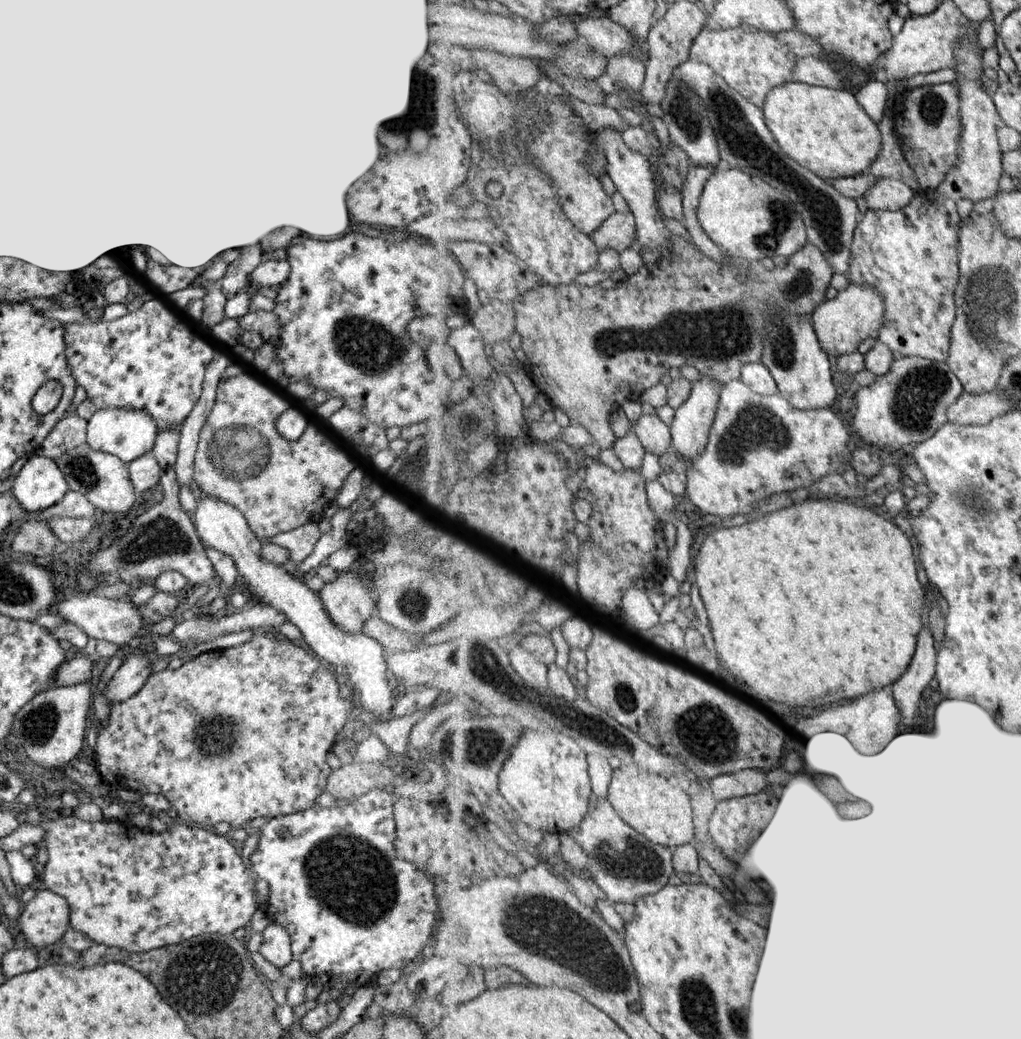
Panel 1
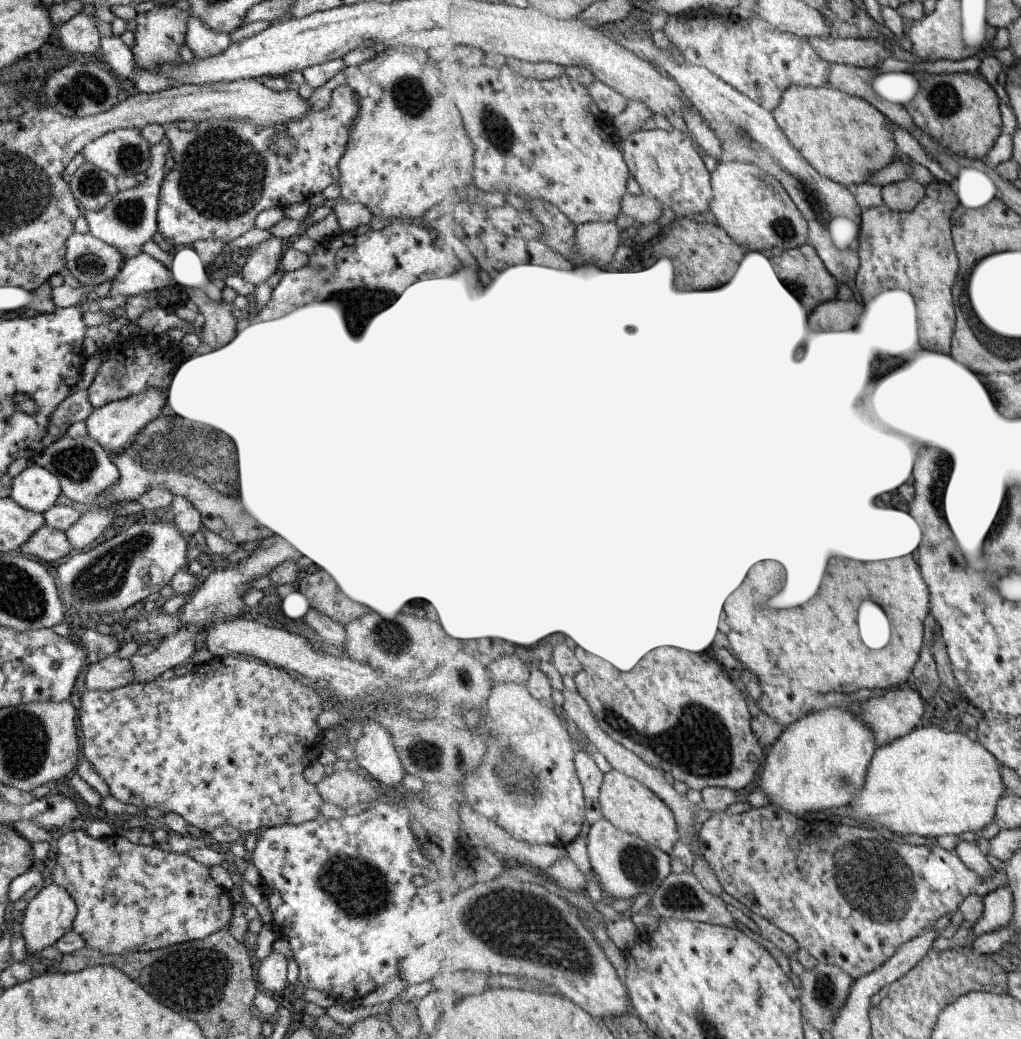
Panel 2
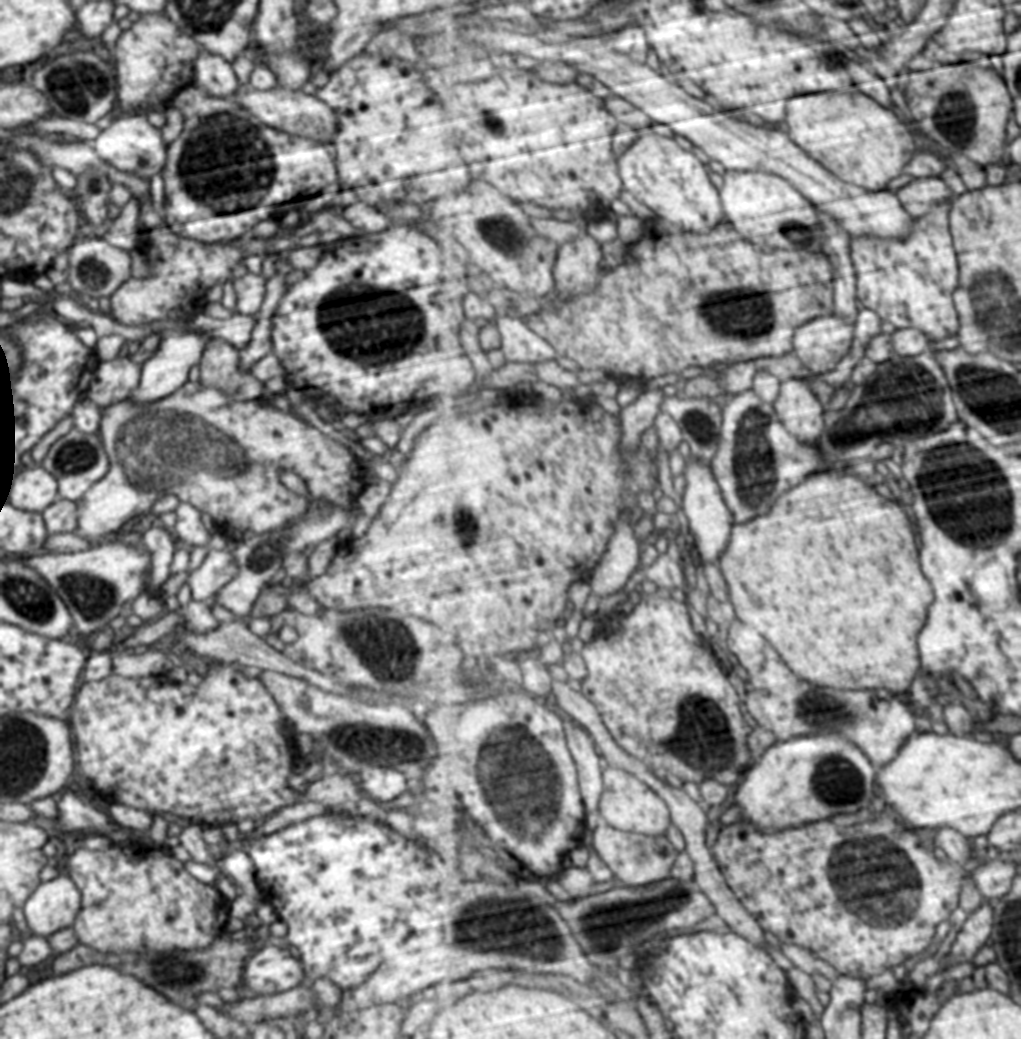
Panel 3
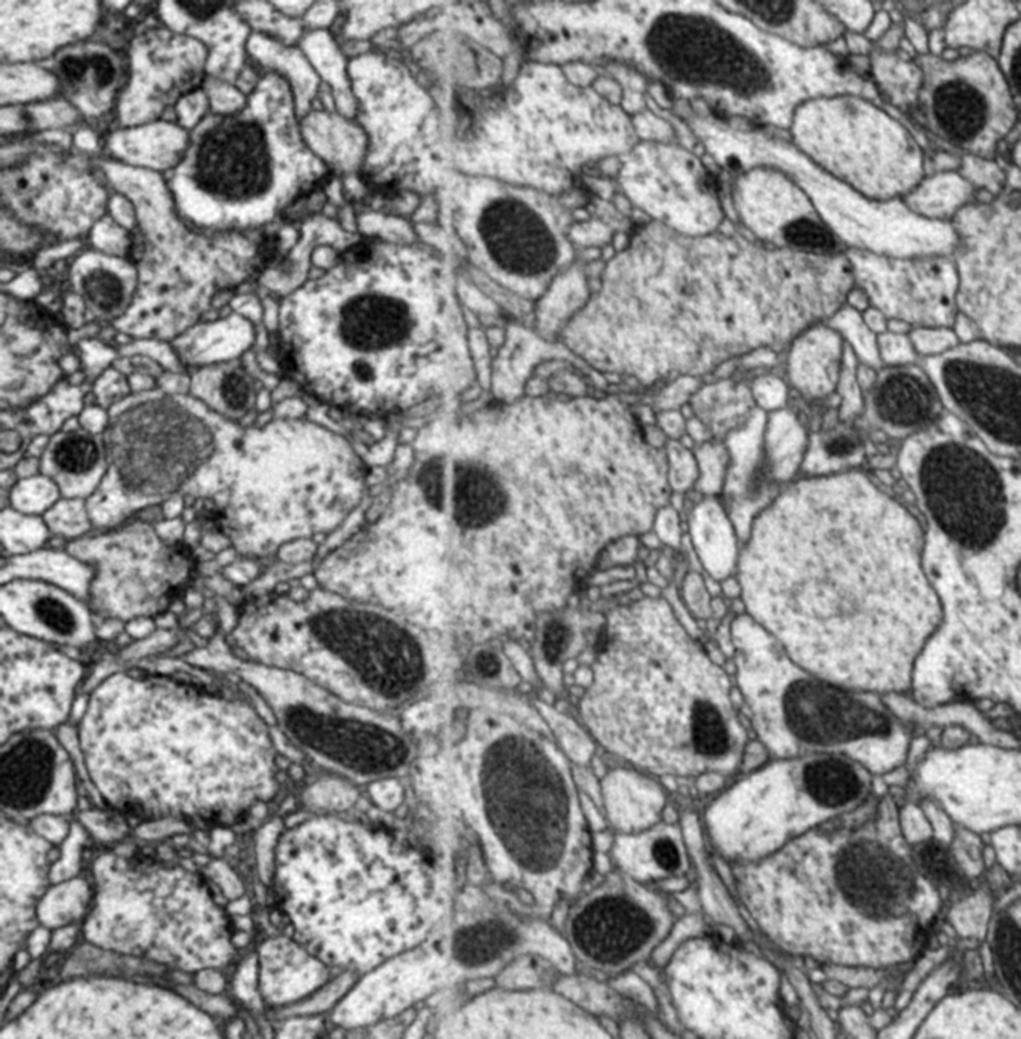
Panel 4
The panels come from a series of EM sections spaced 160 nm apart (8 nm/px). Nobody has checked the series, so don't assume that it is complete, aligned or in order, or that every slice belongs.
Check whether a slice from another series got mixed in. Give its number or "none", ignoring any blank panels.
none

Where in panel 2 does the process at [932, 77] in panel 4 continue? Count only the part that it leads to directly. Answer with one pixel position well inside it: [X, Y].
[961, 111]

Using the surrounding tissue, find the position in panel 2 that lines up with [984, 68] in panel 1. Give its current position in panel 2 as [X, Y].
[985, 67]

